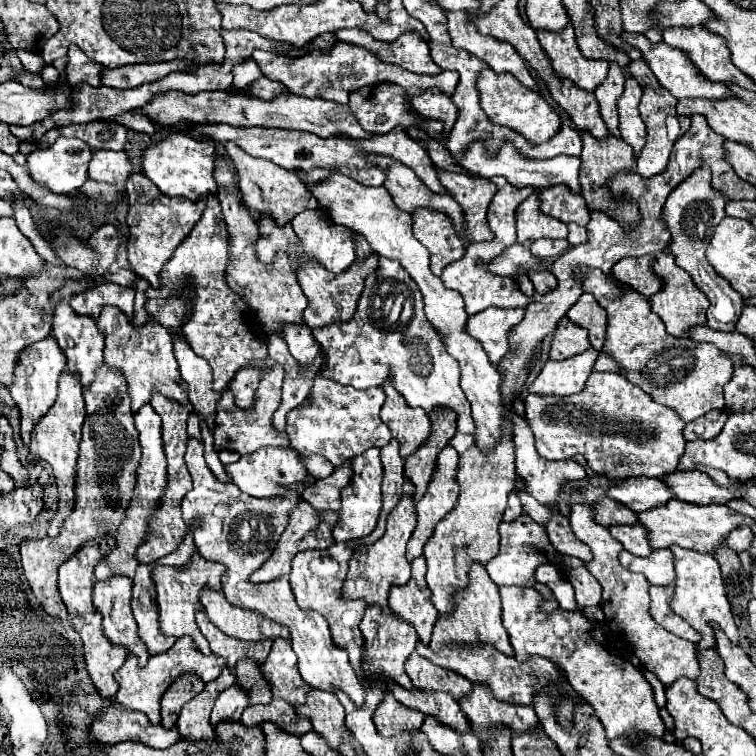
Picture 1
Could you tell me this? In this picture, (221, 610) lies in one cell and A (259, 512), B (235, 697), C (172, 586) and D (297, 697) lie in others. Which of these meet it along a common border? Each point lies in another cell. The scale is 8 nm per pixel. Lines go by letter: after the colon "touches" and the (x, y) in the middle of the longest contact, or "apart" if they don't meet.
A: touches (255, 611)
B: apart
C: touches (202, 591)
D: touches (280, 637)

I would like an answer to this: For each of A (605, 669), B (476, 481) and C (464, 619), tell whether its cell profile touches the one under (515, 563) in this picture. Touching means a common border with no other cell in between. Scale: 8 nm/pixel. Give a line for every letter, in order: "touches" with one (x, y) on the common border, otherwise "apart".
A: touches (512, 585)
B: touches (498, 546)
C: touches (490, 578)

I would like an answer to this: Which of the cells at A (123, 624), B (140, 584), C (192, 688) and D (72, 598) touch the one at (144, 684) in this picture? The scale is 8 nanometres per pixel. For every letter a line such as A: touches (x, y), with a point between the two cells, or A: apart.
A: touches (138, 659)
B: touches (167, 649)
C: touches (171, 683)
D: touches (117, 670)

